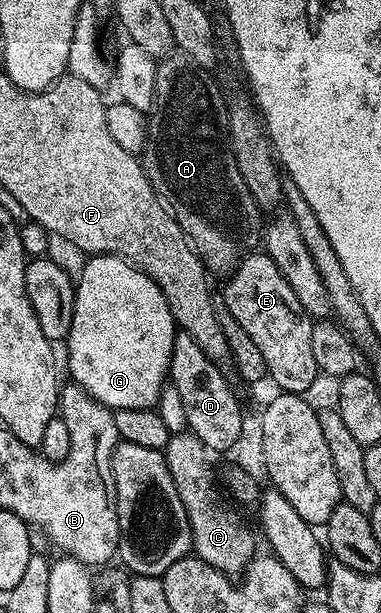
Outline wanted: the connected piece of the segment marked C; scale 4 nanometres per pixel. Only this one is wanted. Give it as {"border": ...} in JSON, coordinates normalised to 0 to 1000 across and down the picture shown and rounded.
{"border":[[[478,701],[470,711],[467,706],[449,710],[430,742],[441,754],[441,773],[451,773],[451,786],[462,786],[462,806],[472,806],[472,819],[483,819],[483,832],[493,838],[509,886],[507,905],[591,940],[633,941],[672,905],[667,874],[635,850],[606,811],[562,791],[562,763],[551,759],[546,734],[507,705]]]}

